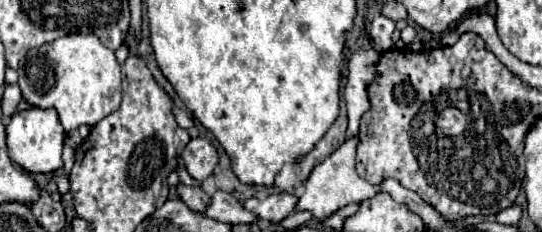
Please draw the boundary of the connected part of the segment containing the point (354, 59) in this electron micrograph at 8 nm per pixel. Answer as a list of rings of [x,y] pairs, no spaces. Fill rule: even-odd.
[[[367,48],[367,50],[355,50],[349,58],[349,74],[343,92],[349,114],[347,136],[357,136],[361,116],[369,110],[369,88],[377,80],[375,64],[379,56],[381,54],[375,48]]]

